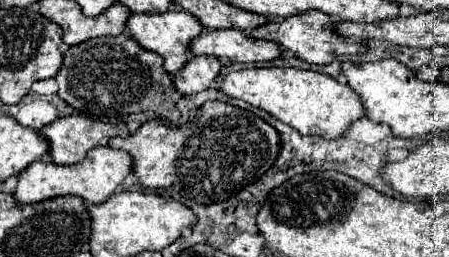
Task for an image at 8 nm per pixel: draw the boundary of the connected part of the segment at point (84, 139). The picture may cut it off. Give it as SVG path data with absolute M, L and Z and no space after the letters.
M79 115L59 117L51 125L41 129L41 135L51 145L51 157L59 165L73 165L87 157L87 153L107 141L109 137L127 137L129 129L125 123L101 123Z

